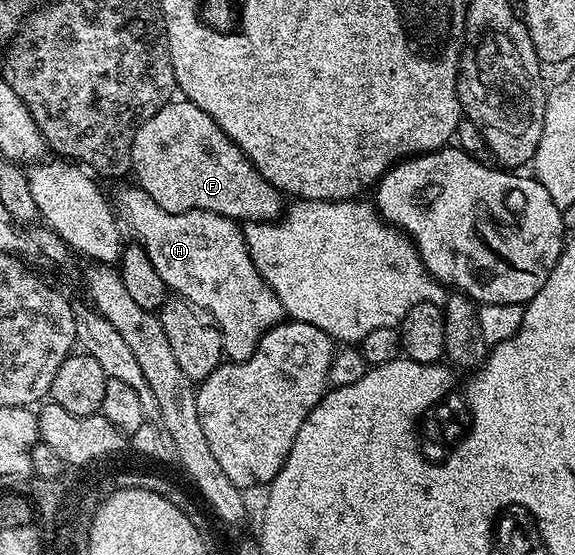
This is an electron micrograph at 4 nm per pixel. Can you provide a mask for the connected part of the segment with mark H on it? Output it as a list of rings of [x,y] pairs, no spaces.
[[[131,185],[121,193],[120,199],[128,206],[128,219],[132,222],[132,231],[140,246],[146,249],[146,257],[150,257],[150,265],[162,277],[169,292],[175,293],[193,307],[199,309],[224,338],[224,355],[231,362],[244,363],[256,351],[260,338],[271,327],[285,318],[282,301],[266,285],[266,281],[258,273],[254,261],[248,252],[241,224],[225,215],[215,215],[209,211],[187,211],[186,213],[170,213],[162,209],[138,185]]]

